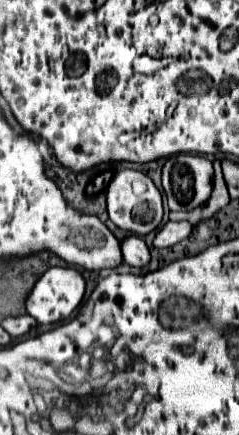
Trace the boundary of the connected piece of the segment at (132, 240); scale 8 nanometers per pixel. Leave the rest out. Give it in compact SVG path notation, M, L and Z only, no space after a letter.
M129 236L121 242L121 250L123 250L123 260L129 264L129 266L135 266L135 268L143 268L149 264L151 260L151 254L149 254L149 248L147 244L139 238L139 236Z

